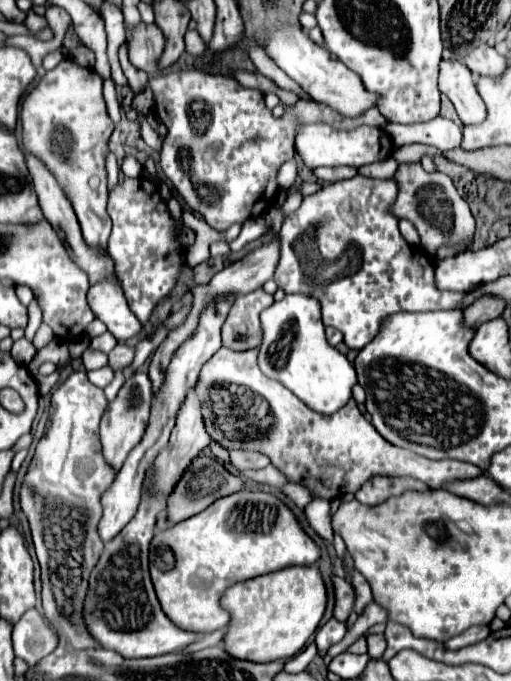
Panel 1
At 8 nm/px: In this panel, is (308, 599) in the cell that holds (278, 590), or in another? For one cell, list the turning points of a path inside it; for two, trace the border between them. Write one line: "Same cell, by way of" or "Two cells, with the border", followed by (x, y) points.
Same cell, by way of (290, 597)

